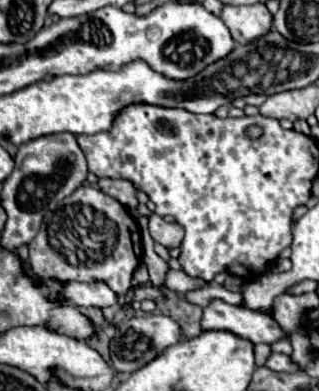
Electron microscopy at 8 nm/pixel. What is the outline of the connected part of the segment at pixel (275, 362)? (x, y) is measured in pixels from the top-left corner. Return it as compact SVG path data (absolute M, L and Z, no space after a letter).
M273 352L273 354L269 356L269 360L267 360L267 368L275 370L275 372L289 372L289 374L301 370L299 364L293 362L289 356L285 356L285 354L275 354L275 352Z

